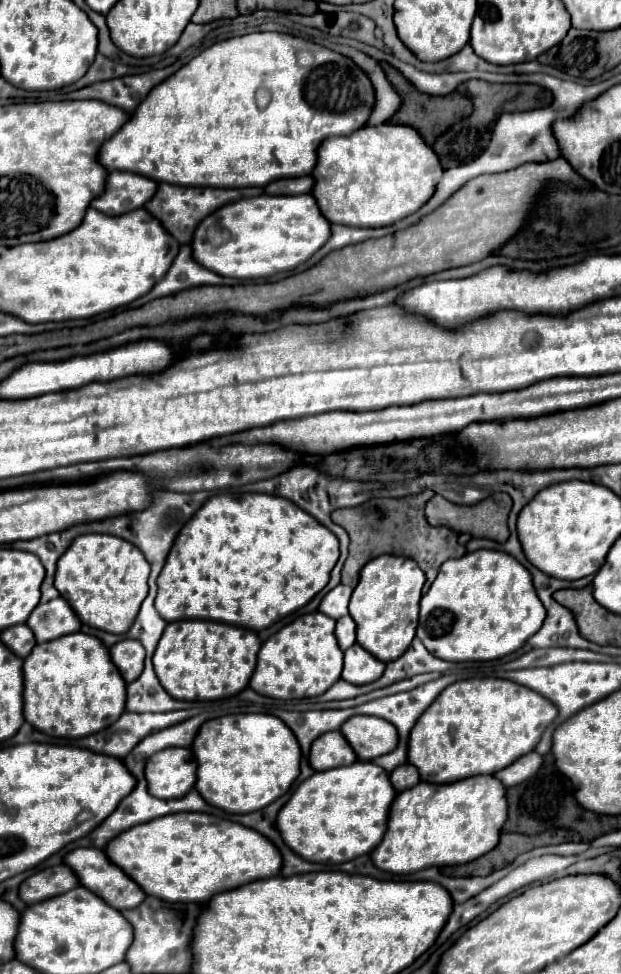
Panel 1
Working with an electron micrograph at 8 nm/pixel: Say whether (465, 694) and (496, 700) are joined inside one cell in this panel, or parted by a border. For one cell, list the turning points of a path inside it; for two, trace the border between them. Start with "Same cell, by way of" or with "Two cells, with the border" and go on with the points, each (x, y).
Same cell, by way of (481, 700)

